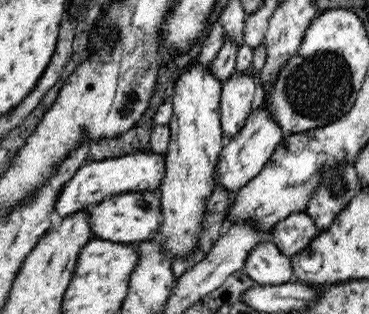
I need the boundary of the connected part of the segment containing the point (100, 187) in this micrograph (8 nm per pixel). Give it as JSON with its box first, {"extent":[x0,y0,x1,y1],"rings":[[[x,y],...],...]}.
{"extent":[48,148,166,232],"rings":[[[149,148],[131,152],[119,158],[86,162],[71,180],[63,184],[54,212],[51,214],[52,221],[48,232],[56,230],[55,228],[61,223],[61,220],[69,214],[82,211],[88,206],[97,205],[112,195],[116,196],[123,192],[154,191],[159,188],[164,174],[166,174],[165,154],[154,154]]]}

